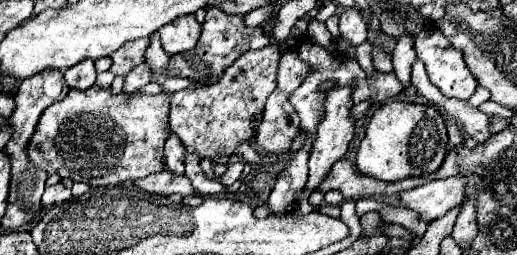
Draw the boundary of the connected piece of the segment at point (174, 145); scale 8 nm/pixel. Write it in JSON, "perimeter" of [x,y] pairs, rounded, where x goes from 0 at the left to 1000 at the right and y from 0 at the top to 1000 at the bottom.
{"perimeter":[[[329,518],[317,565],[317,612],[321,612],[321,659],[337,682],[356,682],[356,580],[340,525]]]}

